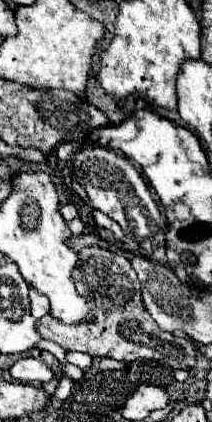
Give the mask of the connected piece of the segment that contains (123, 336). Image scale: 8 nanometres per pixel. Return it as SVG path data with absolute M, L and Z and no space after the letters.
M88 246L80 252L80 260L74 268L74 280L78 292L88 300L96 314L94 324L66 326L52 316L40 318L38 332L42 338L60 344L64 350L78 350L90 356L106 356L112 360L160 360L174 370L192 370L196 364L196 348L190 340L174 338L170 332L158 328L142 304L142 288L138 276L122 254Z

